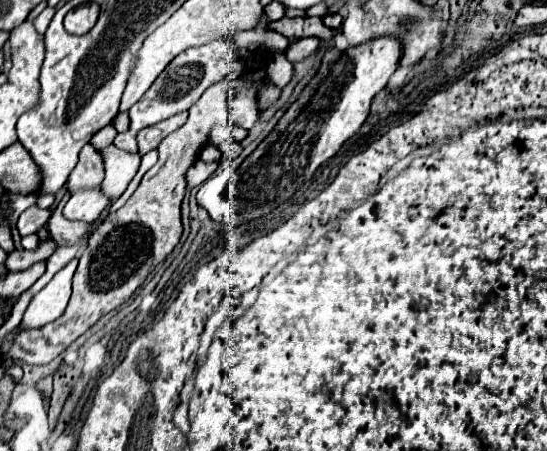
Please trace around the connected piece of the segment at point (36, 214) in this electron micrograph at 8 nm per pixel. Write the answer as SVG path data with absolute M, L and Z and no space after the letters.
M37 205L29 207L29 209L19 217L19 221L17 221L17 229L19 229L21 237L37 233L37 231L49 221L49 217L51 217L51 211L49 211L49 209L41 209L41 207L37 207Z

